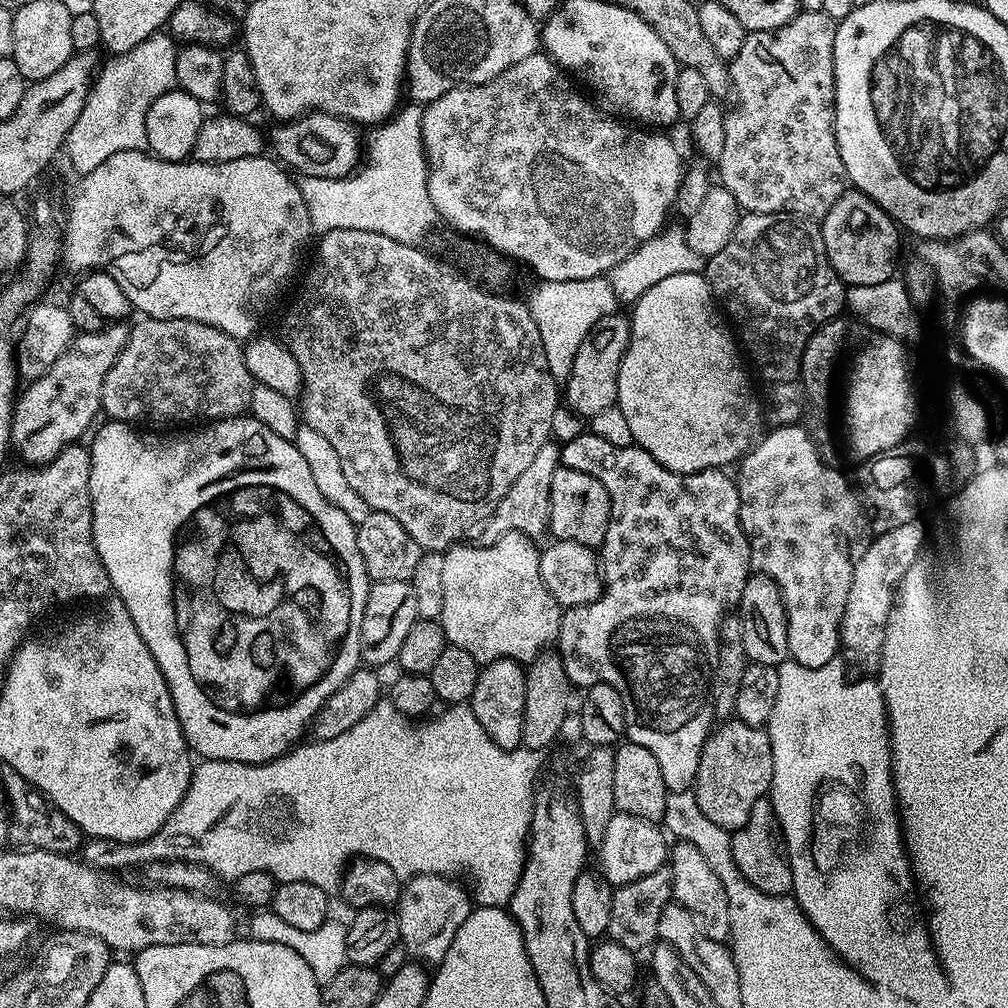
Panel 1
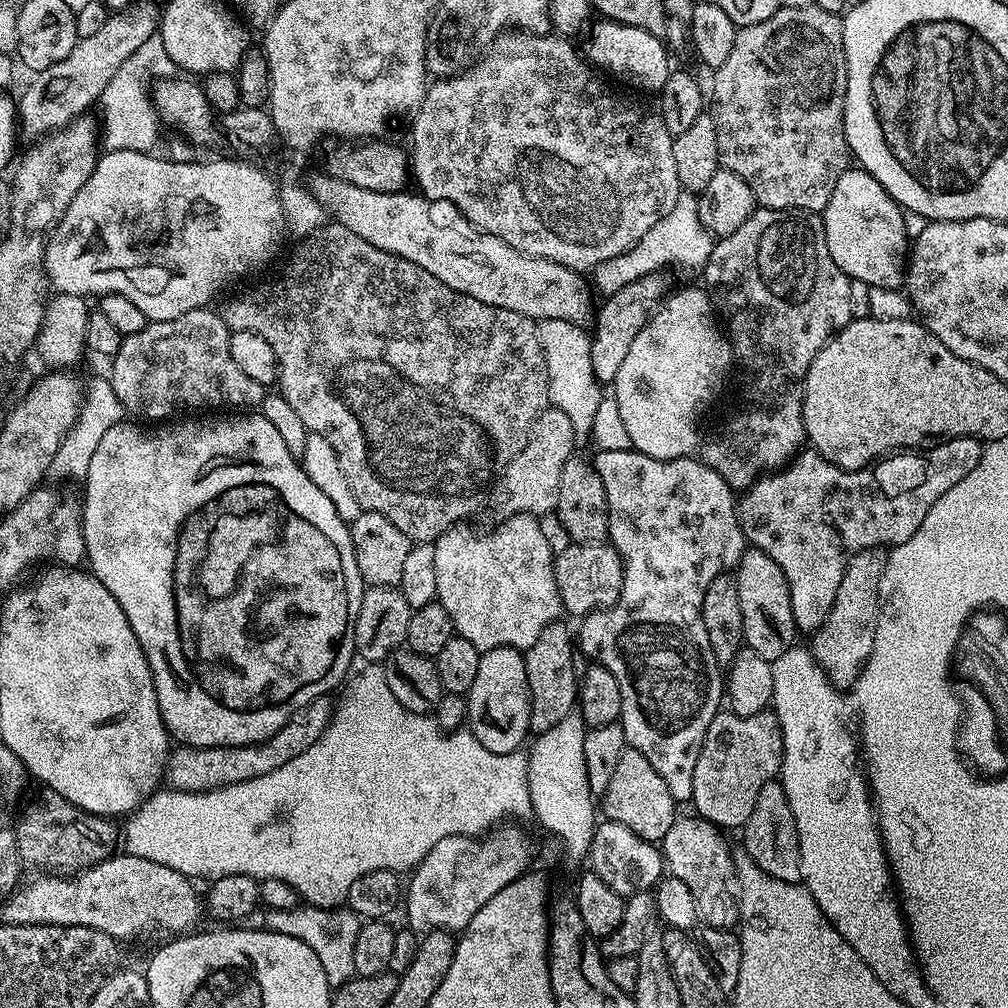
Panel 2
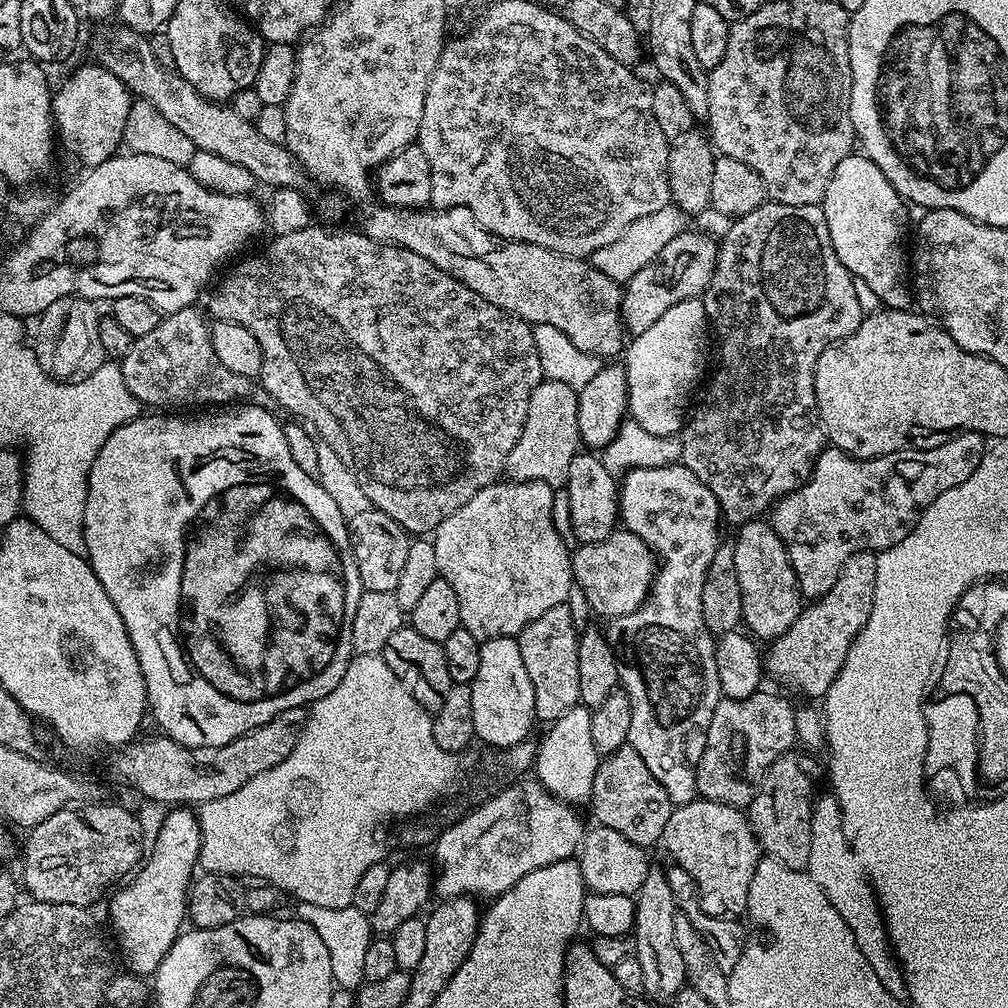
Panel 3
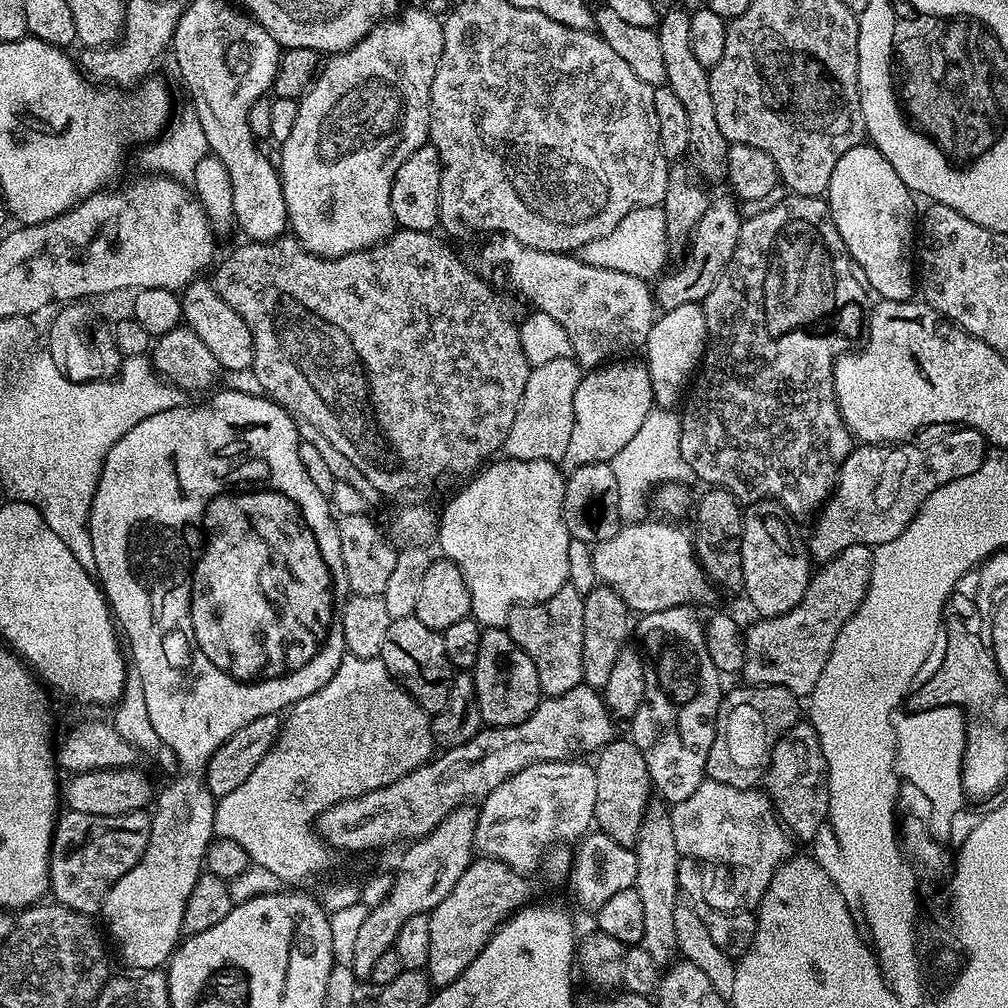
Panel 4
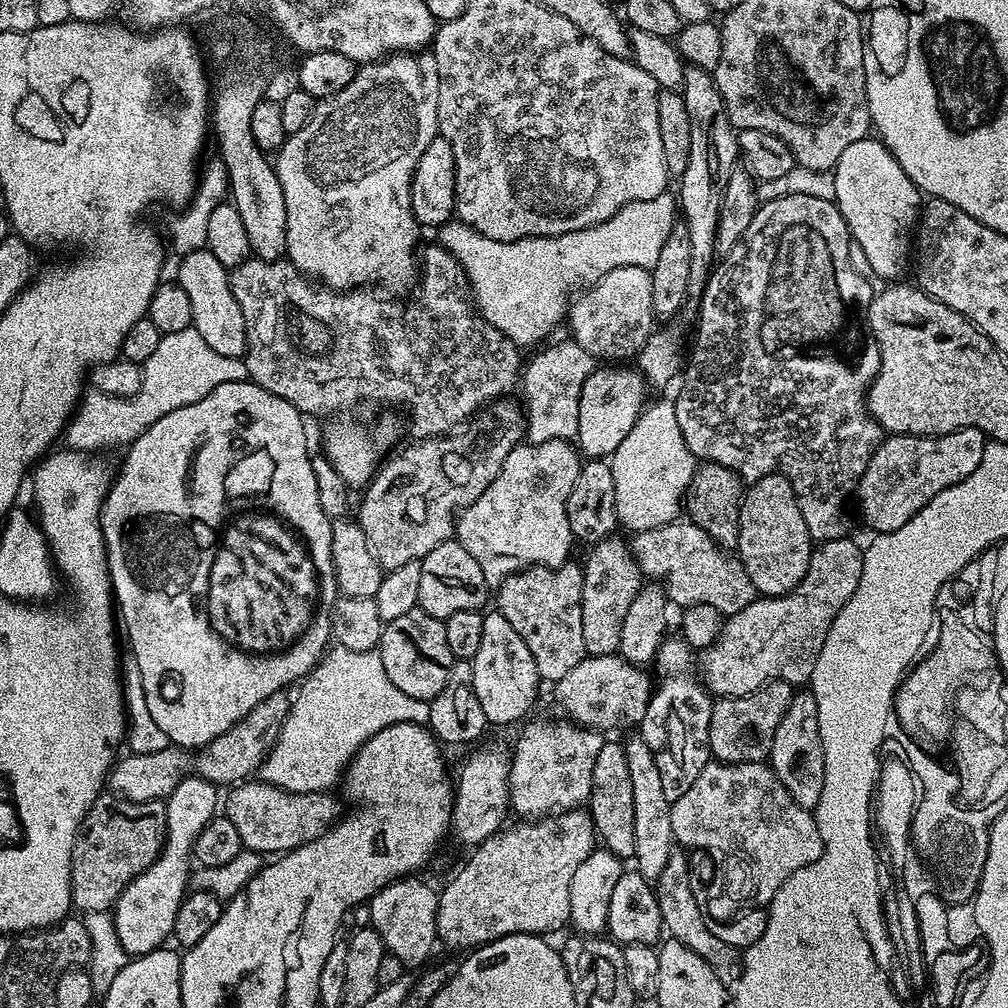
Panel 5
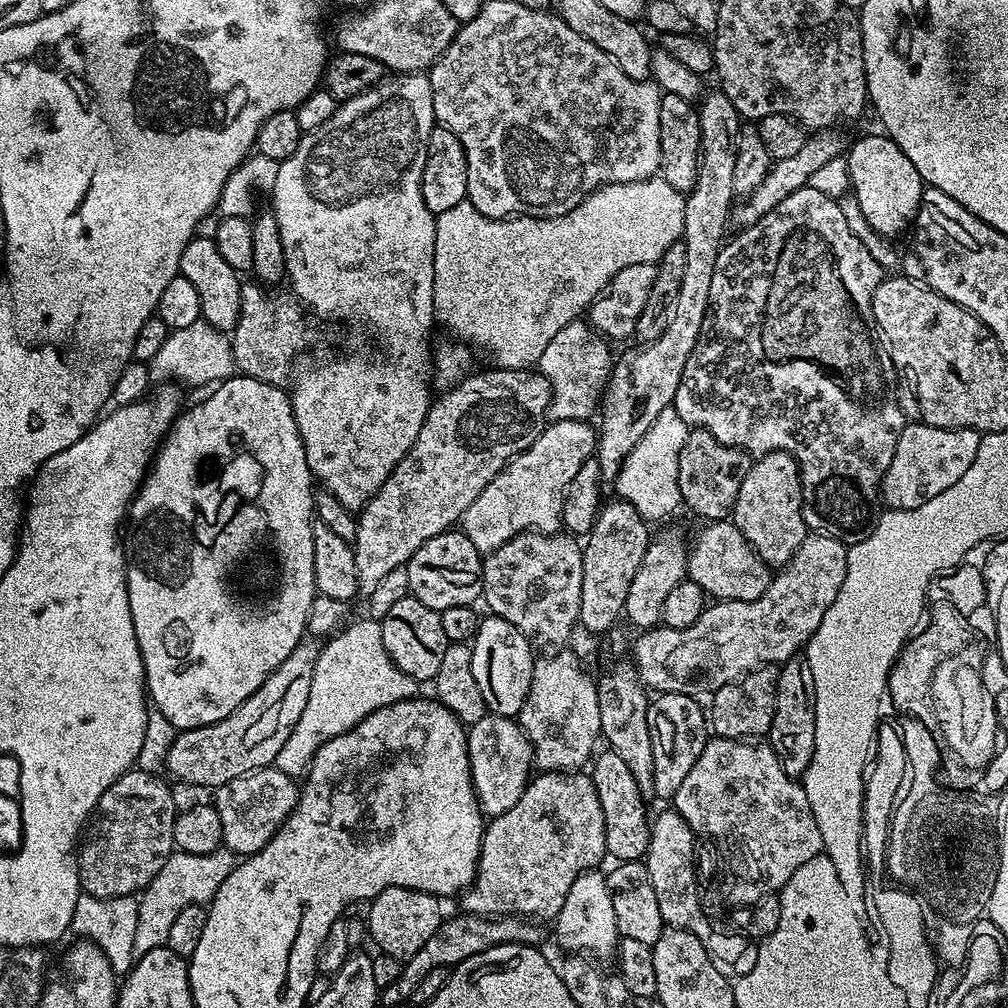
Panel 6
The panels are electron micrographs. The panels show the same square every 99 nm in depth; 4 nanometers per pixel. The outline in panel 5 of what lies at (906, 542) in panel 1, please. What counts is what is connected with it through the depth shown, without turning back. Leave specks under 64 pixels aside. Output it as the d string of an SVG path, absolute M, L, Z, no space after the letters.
M848 536L817 543L810 558L810 566L802 582L798 582L794 590L781 596L760 596L754 602L750 602L746 610L738 610L738 614L725 619L716 641L703 649L698 656L698 676L704 687L713 697L723 698L748 696L776 680L785 680L787 684L793 686L807 685L812 679L814 662L818 662L822 642L826 642L826 634L830 634L830 626L838 610L842 610L842 606L850 602L850 594L858 590L858 578L862 578L863 561L861 545L856 545Z

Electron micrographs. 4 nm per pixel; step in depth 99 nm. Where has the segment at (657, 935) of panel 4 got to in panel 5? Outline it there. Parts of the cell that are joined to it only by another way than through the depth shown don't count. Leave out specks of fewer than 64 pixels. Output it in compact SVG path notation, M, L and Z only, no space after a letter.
M633 734L629 740L623 741L623 745L626 764L630 769L630 786L634 789L634 868L649 882L655 882L674 850L670 826L672 805L664 793L662 777L658 775L658 762L654 762L654 754L650 746L646 746L643 736Z

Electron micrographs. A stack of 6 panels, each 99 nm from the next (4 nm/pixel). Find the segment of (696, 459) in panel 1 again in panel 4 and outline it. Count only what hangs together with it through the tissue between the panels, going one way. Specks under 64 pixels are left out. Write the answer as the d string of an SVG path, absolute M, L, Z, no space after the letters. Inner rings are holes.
M700 304L674 306L657 315L656 322L648 335L646 363L650 382L653 384L653 398L659 407L671 409L681 403L682 393L689 387L690 377L703 361L707 343L708 327L704 309ZM680 391L682 391L681 396Z

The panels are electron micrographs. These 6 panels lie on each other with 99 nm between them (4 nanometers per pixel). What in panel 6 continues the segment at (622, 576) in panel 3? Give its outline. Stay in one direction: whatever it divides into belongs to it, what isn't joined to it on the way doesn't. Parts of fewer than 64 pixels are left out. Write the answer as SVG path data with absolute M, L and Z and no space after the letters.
M731 519L714 520L703 525L704 529L691 541L688 549L688 575L713 601L737 600L750 602L762 598L774 579L773 569L746 542Z

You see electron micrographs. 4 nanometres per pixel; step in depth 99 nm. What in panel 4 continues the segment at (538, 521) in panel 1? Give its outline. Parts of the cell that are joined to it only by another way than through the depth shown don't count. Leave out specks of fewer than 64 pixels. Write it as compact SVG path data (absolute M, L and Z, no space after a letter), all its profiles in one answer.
M556 358L529 371L522 402L514 414L514 426L510 426L510 434L504 439L503 451L511 459L563 461L570 444L574 394L581 377L582 369L572 358Z

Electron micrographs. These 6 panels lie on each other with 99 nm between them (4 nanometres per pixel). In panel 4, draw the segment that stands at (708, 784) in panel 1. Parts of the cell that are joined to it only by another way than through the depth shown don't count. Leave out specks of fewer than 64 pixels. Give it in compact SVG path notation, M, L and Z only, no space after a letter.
M739 686L720 701L716 733L706 762L707 779L739 788L757 787L756 779L768 771L772 747L780 735L801 719L801 701L782 686Z

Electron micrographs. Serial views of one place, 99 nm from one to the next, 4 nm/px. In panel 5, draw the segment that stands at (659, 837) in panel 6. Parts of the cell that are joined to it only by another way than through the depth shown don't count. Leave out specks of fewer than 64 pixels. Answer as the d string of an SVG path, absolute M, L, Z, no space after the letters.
M673 850L662 874L654 882L658 910L662 914L662 922L667 935L671 939L690 946L690 950L694 950L694 954L698 954L698 958L706 958L706 962L710 962L710 970L714 970L714 974L718 974L718 978L723 984L735 985L740 978L742 967L741 949L727 944L723 935L718 934L717 929L710 927L704 921L697 889L692 889L692 872L688 869L688 860L683 854L685 855L683 851Z

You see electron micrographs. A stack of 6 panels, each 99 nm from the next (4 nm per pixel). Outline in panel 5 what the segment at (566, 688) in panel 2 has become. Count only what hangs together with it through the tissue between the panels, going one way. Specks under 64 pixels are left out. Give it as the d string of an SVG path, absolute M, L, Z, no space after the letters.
M569 562L560 568L541 568L539 566L525 567L524 571L507 576L500 581L498 591L495 593L495 607L514 626L514 630L521 636L522 642L530 649L530 654L534 654L534 662L538 666L538 674L541 681L555 682L566 678L578 662L582 662L586 655L584 643L582 642L582 582L584 581L584 570L579 563Z

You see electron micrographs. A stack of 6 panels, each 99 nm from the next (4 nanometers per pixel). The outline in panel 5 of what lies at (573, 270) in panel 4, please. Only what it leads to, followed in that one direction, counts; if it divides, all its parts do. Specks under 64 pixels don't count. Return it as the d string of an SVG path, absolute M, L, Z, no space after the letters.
M622 266L618 270L610 270L597 283L585 287L568 305L566 328L569 328L571 339L575 340L582 350L589 352L593 358L604 362L628 362L632 356L639 357L642 346L646 346L654 331L654 297L652 292L651 271L642 266Z

